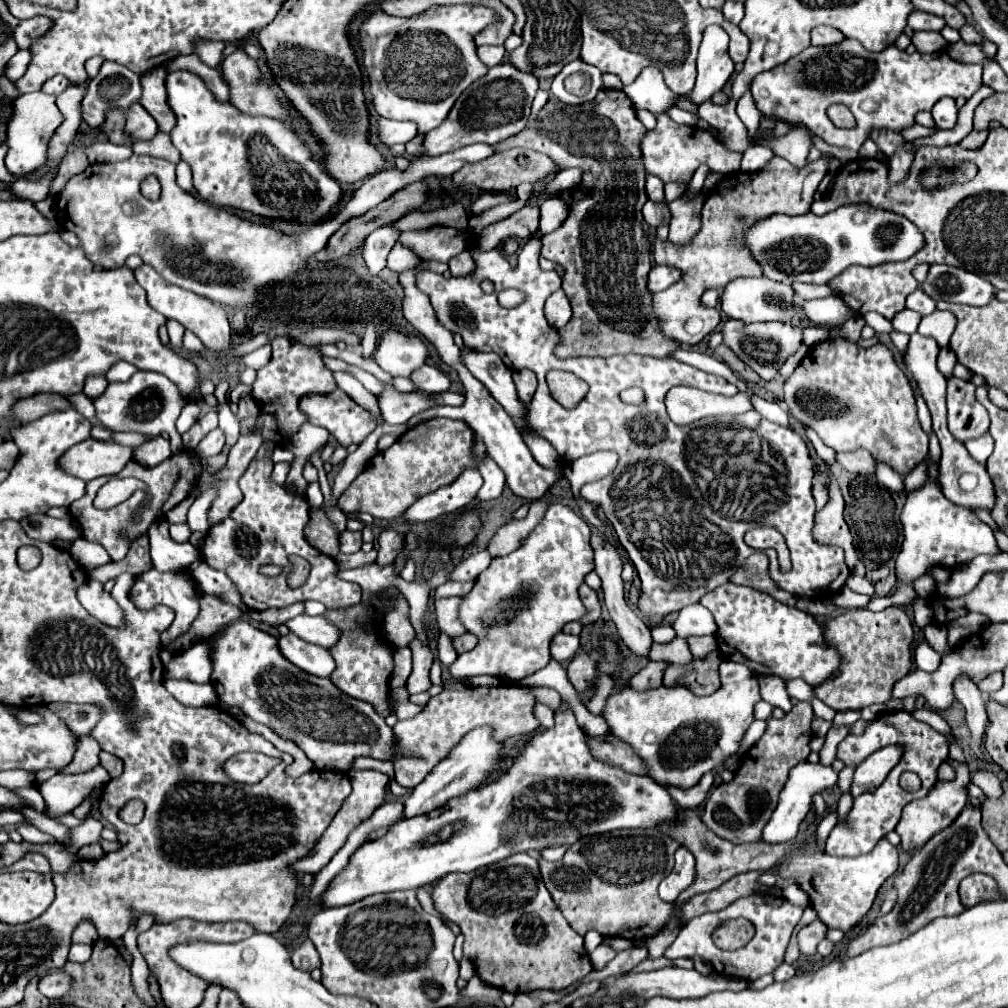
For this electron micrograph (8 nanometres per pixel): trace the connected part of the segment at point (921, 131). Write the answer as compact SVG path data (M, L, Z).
M915 124L915 126L911 126L903 132L905 140L917 140L917 138L925 138L925 136L931 136L931 134L935 134L935 128L925 128L925 126L919 126L919 124Z

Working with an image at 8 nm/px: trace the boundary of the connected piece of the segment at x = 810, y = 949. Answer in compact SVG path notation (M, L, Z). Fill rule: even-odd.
M819 918L815 922L811 922L809 926L801 928L797 934L801 956L813 956L817 952L817 944L825 938L825 932L827 932L827 928Z

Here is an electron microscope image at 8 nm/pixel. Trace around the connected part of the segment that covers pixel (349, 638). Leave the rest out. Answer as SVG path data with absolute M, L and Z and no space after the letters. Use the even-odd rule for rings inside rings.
M381 596L379 598L379 606L377 606L377 602L373 602L369 606L355 604L355 606L347 606L347 608L329 608L325 612L325 618L341 630L341 638L331 648L331 656L337 662L333 674L329 676L331 682L341 692L345 692L347 696L353 696L357 700L365 700L365 702L373 704L375 712L379 716L383 716L383 718L391 714L391 704L389 704L389 676L391 676L391 672L395 668L393 646L389 646L389 642L383 642L379 632L369 632L369 630L361 628L359 618L363 616L369 624L377 626L377 614L379 612L385 614L391 608L393 608L393 598L391 596Z

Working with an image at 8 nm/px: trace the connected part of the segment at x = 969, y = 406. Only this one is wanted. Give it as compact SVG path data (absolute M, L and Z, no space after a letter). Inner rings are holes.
M951 376L947 380L947 422L949 432L965 442L989 430L989 412L975 398L977 386Z

